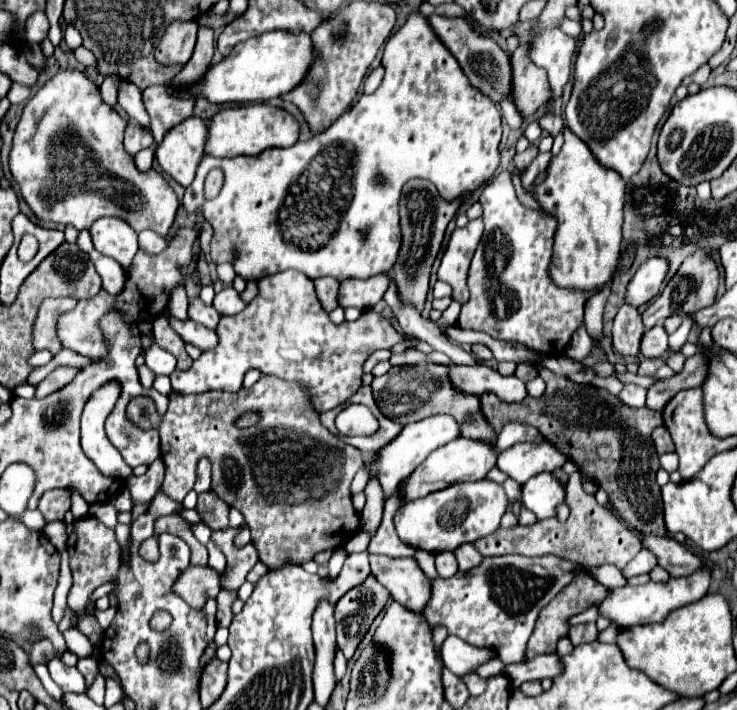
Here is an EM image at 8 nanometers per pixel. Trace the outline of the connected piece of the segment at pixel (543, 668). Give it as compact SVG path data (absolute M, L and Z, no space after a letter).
M537 655L533 659L525 659L521 663L513 663L505 667L505 675L509 675L509 681L513 683L513 687L519 687L525 681L533 681L533 679L553 679L563 671L561 659L559 655Z

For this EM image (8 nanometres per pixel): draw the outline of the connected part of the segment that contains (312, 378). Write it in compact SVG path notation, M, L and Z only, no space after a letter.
M281 271L277 275L269 275L265 279L257 281L259 293L257 297L237 315L223 315L217 325L217 347L203 351L197 361L193 361L193 367L189 371L175 370L171 373L170 381L173 393L177 395L189 395L189 393L203 393L211 389L219 391L239 391L243 377L249 369L259 369L265 375L277 375L285 381L299 383L305 387L309 401L311 399L349 399L359 387L361 387L361 375L363 375L363 363L369 359L369 355L377 349L391 349L393 345L401 341L411 341L413 337L407 337L379 313L365 311L361 317L353 323L341 323L335 325L329 321L329 315L323 311L313 281L307 275L301 275L299 271Z

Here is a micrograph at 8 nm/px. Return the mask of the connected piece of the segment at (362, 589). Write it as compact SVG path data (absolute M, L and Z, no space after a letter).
M369 575L361 585L347 591L335 607L337 619L337 647L347 659L353 657L357 645L369 631L373 619L389 601L389 591Z

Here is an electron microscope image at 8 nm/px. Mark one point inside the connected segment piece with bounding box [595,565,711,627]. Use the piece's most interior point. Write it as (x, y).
(630, 605)

